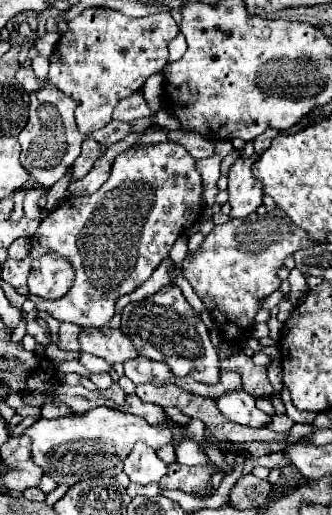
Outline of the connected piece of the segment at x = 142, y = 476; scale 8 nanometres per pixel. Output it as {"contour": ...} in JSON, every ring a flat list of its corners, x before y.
{"contour":[[137,443,133,447,133,451,123,461,123,467,125,467,125,473,129,475,129,479,135,483,141,483,141,485,159,481,161,477,167,475,167,465,157,457,155,449,151,449,149,445,143,445,143,443]]}

